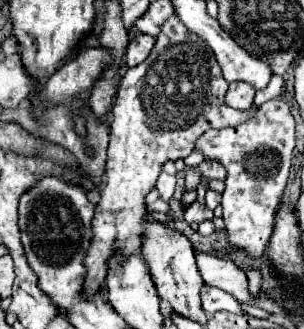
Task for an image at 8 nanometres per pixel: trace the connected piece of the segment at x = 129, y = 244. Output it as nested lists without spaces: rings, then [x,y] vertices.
[[[172,16],[164,22],[152,54],[142,64],[128,68],[118,86],[112,108],[106,178],[100,188],[102,200],[96,204],[92,246],[84,260],[88,268],[84,290],[88,296],[104,288],[110,250],[122,250],[124,254],[140,250],[142,218],[146,214],[144,196],[154,188],[160,166],[166,160],[186,158],[204,130],[238,126],[258,112],[256,104],[248,110],[230,108],[224,96],[226,80],[210,46]]]

